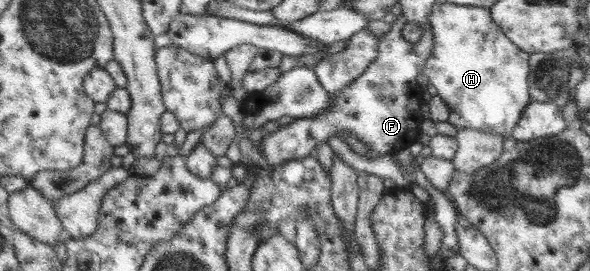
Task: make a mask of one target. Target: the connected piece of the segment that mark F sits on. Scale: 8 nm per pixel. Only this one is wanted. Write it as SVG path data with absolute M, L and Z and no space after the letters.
M402 17L393 22L392 29L379 37L379 54L374 63L352 85L331 96L332 107L313 118L297 118L280 126L274 133L265 135L259 154L276 166L294 159L315 155L316 147L332 139L336 133L351 133L367 143L375 155L383 156L393 151L409 148L419 141L422 121L427 117L423 104L425 87L418 85L418 77L432 55L434 36L432 28L424 30L418 42L404 39Z

